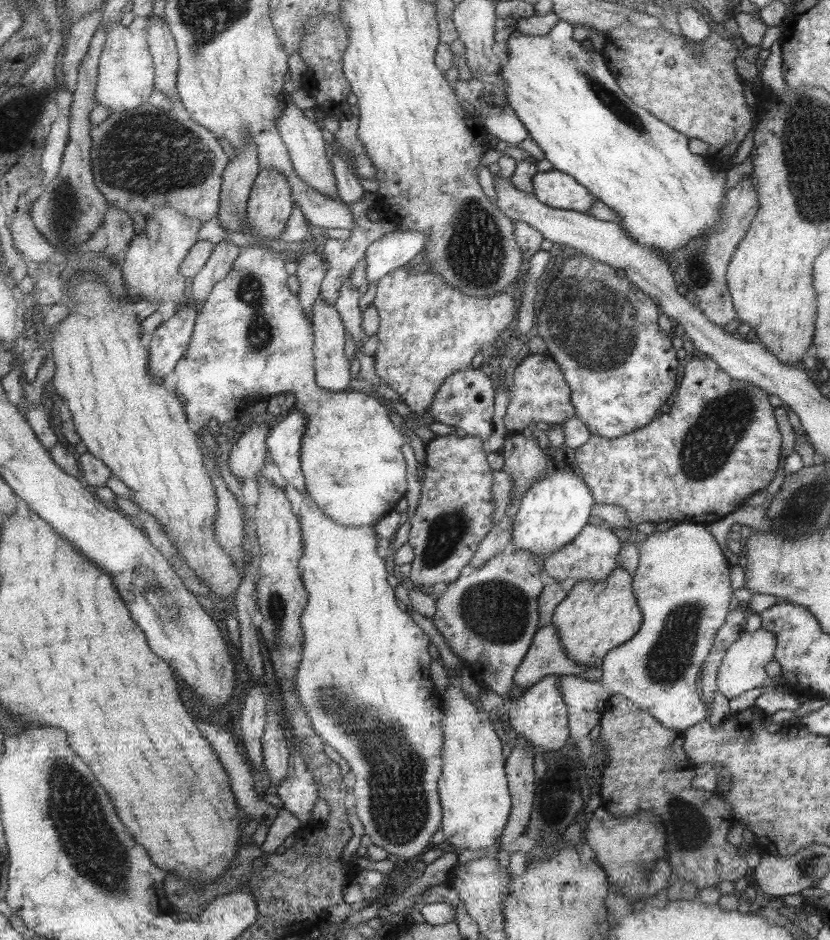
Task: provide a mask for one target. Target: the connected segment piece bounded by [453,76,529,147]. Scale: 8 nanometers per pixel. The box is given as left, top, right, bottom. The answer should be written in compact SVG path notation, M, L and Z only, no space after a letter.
M477 76L467 82L456 80L453 89L457 91L457 97L473 106L481 125L485 126L485 132L493 134L497 140L515 147L529 136L515 112L509 108L504 89L483 83Z

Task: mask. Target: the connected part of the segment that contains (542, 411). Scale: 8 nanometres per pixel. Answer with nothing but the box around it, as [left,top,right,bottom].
[503,352,576,434]

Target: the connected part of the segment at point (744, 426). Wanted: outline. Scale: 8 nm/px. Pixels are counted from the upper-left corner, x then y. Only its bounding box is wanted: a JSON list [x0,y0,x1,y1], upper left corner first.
[574,357,781,526]

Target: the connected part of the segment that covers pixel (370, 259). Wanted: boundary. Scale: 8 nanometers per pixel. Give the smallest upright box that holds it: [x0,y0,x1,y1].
[364,230,428,283]

